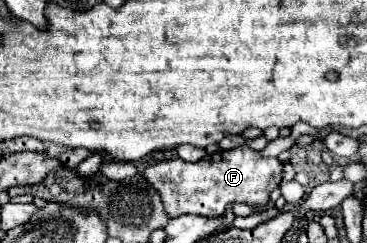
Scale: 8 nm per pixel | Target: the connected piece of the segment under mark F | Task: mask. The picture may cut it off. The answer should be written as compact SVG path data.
M239 146L211 154L193 164L181 158L157 162L145 170L145 176L159 190L169 218L177 218L181 214L217 218L223 216L227 206L233 202L245 202L253 210L263 210L269 202L271 190L275 190L283 178L283 166L277 158L263 158L247 146Z

